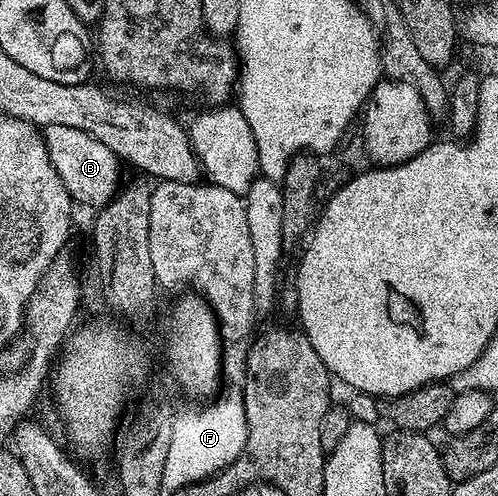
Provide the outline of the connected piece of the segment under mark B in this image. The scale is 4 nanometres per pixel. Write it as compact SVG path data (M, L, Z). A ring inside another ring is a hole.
M56 124L45 127L44 141L50 162L75 203L83 202L86 206L101 208L114 199L120 189L120 160L105 144L96 140L96 136L80 132L80 128L64 128L64 124Z

